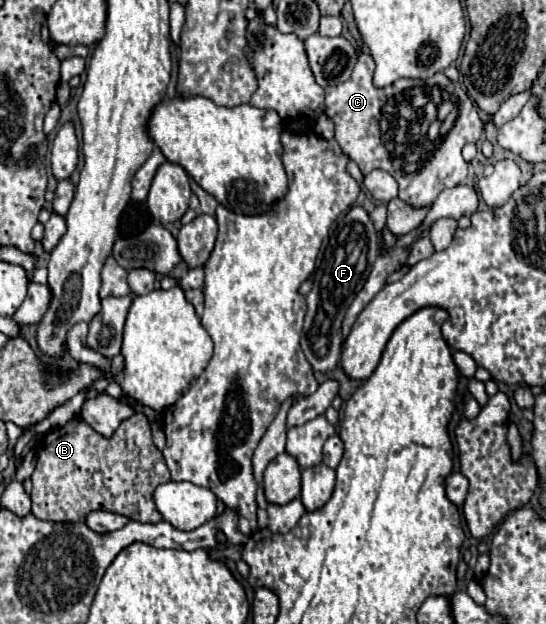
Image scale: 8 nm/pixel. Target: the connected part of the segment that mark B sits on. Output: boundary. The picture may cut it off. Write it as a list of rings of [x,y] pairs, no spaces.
[[[136,413],[122,421],[110,439],[96,433],[86,421],[72,419],[42,439],[32,473],[32,515],[42,521],[78,523],[86,513],[100,509],[140,523],[158,523],[162,515],[156,509],[154,491],[166,481],[170,481],[170,471],[162,451],[152,443],[146,415]]]

